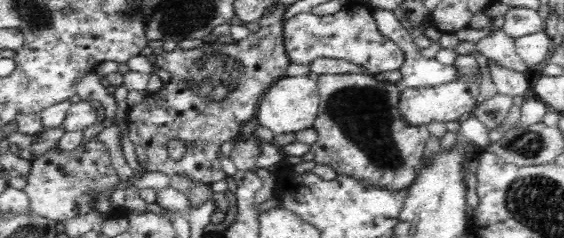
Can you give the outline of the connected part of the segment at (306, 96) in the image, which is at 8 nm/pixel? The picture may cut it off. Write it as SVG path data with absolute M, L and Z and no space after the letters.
M308 75L284 76L278 79L265 93L256 112L256 123L268 128L274 135L296 133L313 127L319 114L319 88L316 80Z

